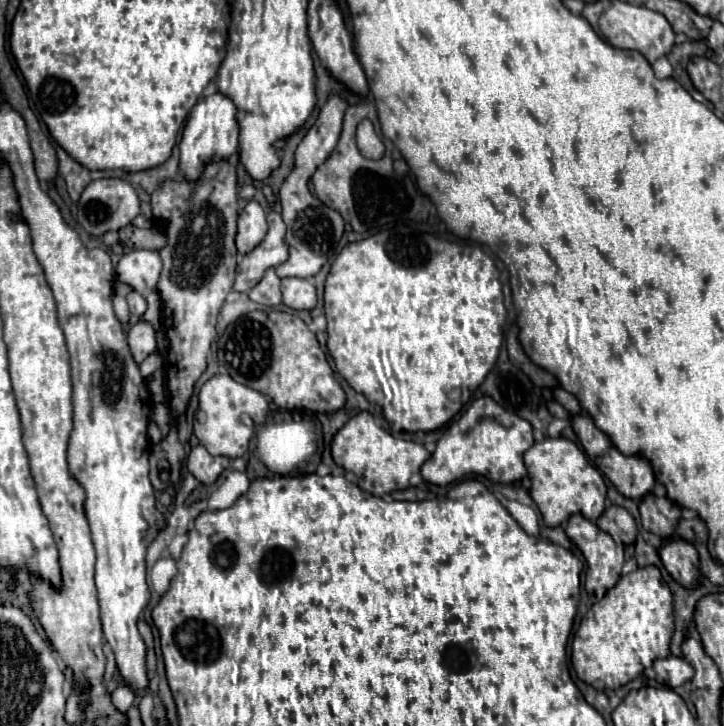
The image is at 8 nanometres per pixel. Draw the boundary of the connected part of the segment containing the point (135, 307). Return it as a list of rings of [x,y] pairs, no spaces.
[[[129,292],[127,294],[127,304],[129,304],[129,312],[133,316],[143,316],[143,312],[147,310],[147,304],[145,304],[145,298],[137,292]]]

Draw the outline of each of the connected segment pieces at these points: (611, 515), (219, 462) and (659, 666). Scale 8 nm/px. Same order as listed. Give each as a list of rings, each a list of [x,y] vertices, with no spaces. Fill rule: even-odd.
[[[609,506],[607,510],[605,510],[605,514],[597,520],[597,526],[599,526],[603,532],[611,534],[617,544],[629,546],[636,540],[636,522],[633,516],[621,506]]]
[[[195,446],[187,458],[189,472],[201,482],[201,484],[213,484],[219,474],[229,468],[231,460],[227,456],[211,456],[203,446]]]
[[[667,656],[663,660],[655,660],[653,670],[657,672],[657,682],[661,682],[669,688],[683,686],[695,674],[693,666],[685,658],[677,658],[677,656]]]

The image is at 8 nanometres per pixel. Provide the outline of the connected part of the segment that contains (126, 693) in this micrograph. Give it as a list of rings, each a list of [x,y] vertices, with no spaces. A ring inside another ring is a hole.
[[[123,684],[123,686],[119,686],[119,688],[111,694],[111,698],[113,698],[113,704],[115,704],[119,710],[127,710],[127,708],[129,708],[129,702],[133,702],[133,690],[131,690],[127,684]]]

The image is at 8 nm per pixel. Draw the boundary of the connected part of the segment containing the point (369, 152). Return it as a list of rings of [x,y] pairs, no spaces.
[[[361,120],[357,126],[357,146],[359,146],[361,154],[371,160],[379,160],[385,152],[385,146],[379,140],[379,136],[375,134],[373,124],[369,120]]]

